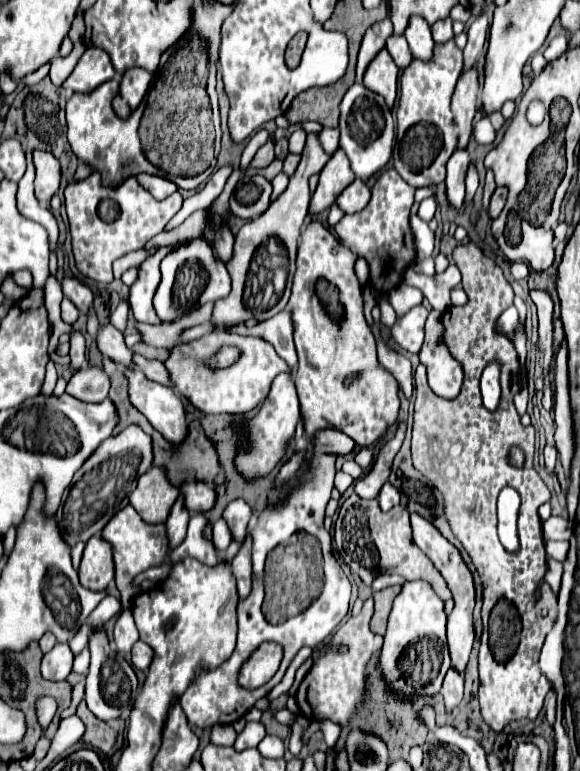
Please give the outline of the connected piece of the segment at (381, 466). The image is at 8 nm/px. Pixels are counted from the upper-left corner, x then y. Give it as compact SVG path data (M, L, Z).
M401 423L399 429L397 429L397 433L395 433L395 437L389 439L389 441L381 447L381 451L379 451L379 455L377 455L377 459L375 459L371 471L369 471L367 475L363 475L363 477L355 483L355 493L357 493L359 497L363 497L363 499L375 499L375 497L379 495L381 487L383 487L383 485L387 483L387 479L389 479L391 463L393 463L397 451L401 449L403 437L405 437L405 423Z

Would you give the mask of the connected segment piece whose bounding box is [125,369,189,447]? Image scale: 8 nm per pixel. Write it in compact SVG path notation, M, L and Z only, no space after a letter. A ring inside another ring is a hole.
M139 369L137 371L125 371L125 375L129 379L131 403L149 419L149 423L155 427L155 431L159 431L173 447L179 447L187 439L187 425L189 425L181 399L173 393L171 387L163 387L161 383L145 379L143 371L139 371Z

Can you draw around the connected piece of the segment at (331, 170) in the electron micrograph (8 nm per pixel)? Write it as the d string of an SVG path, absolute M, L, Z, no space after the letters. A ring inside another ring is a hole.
M339 149L323 167L321 175L319 175L319 185L311 197L311 205L309 205L309 215L319 215L323 211L327 211L335 199L339 197L339 193L351 185L355 179L351 167L349 167L349 159L347 155L343 155L343 151Z

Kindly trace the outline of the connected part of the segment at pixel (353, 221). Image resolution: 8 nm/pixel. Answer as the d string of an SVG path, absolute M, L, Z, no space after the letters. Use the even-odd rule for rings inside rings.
M387 169L377 177L377 183L371 189L369 205L359 211L345 215L337 225L335 233L341 241L345 241L357 255L369 261L371 283L377 291L389 291L397 287L403 279L403 271L407 265L415 261L415 245L409 227L409 209L413 205L415 189L401 179L395 169Z

